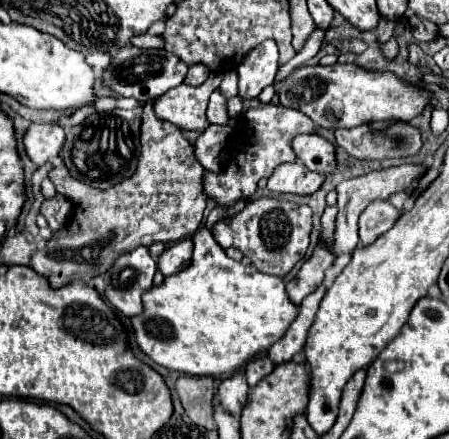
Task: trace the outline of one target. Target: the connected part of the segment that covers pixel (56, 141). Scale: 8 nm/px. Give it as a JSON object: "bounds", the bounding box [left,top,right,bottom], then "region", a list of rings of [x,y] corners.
{"bounds":[23,123,65,165],"region":[[[57,123],[29,125],[23,135],[25,153],[35,165],[43,165],[49,157],[59,155],[61,143],[65,143],[65,131]]]}

